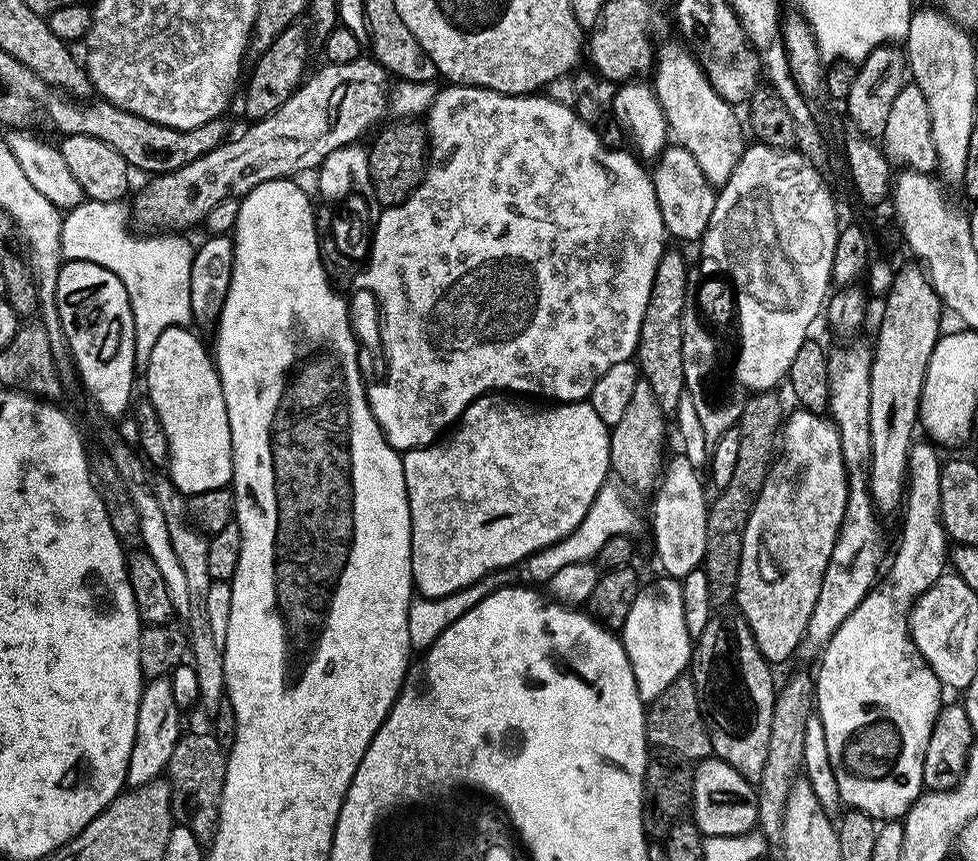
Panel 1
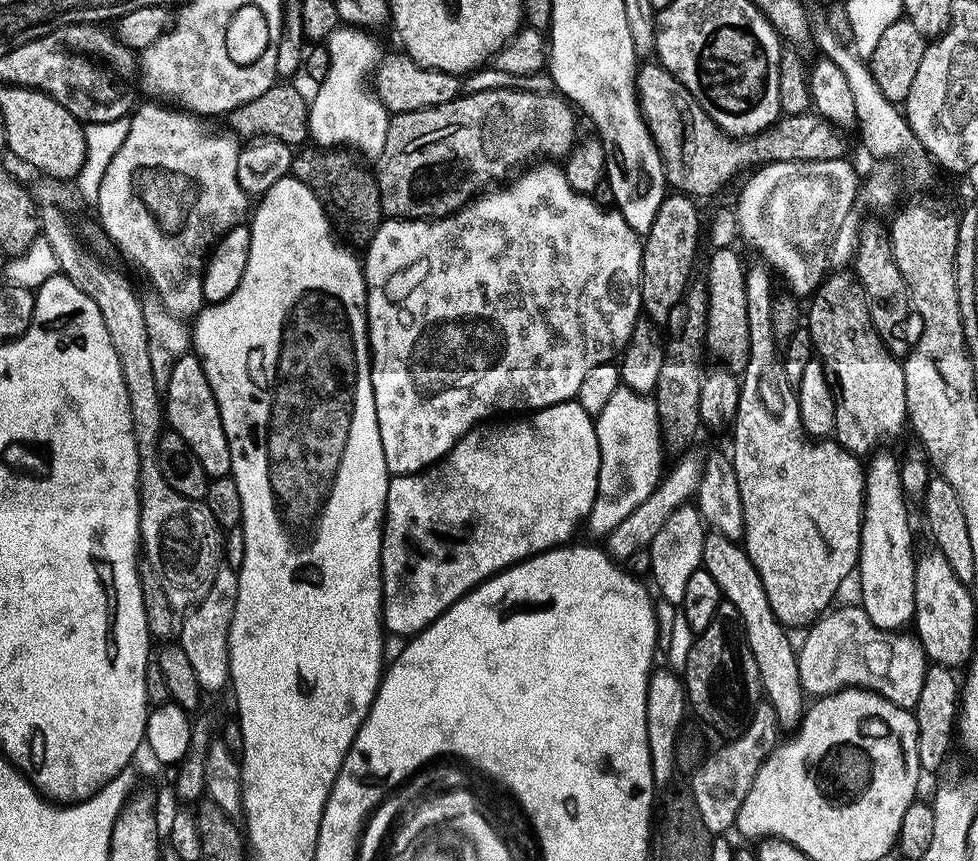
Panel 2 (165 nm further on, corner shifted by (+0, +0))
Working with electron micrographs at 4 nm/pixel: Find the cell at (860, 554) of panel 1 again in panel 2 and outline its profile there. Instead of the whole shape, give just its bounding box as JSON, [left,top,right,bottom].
[690,702,778,834]

